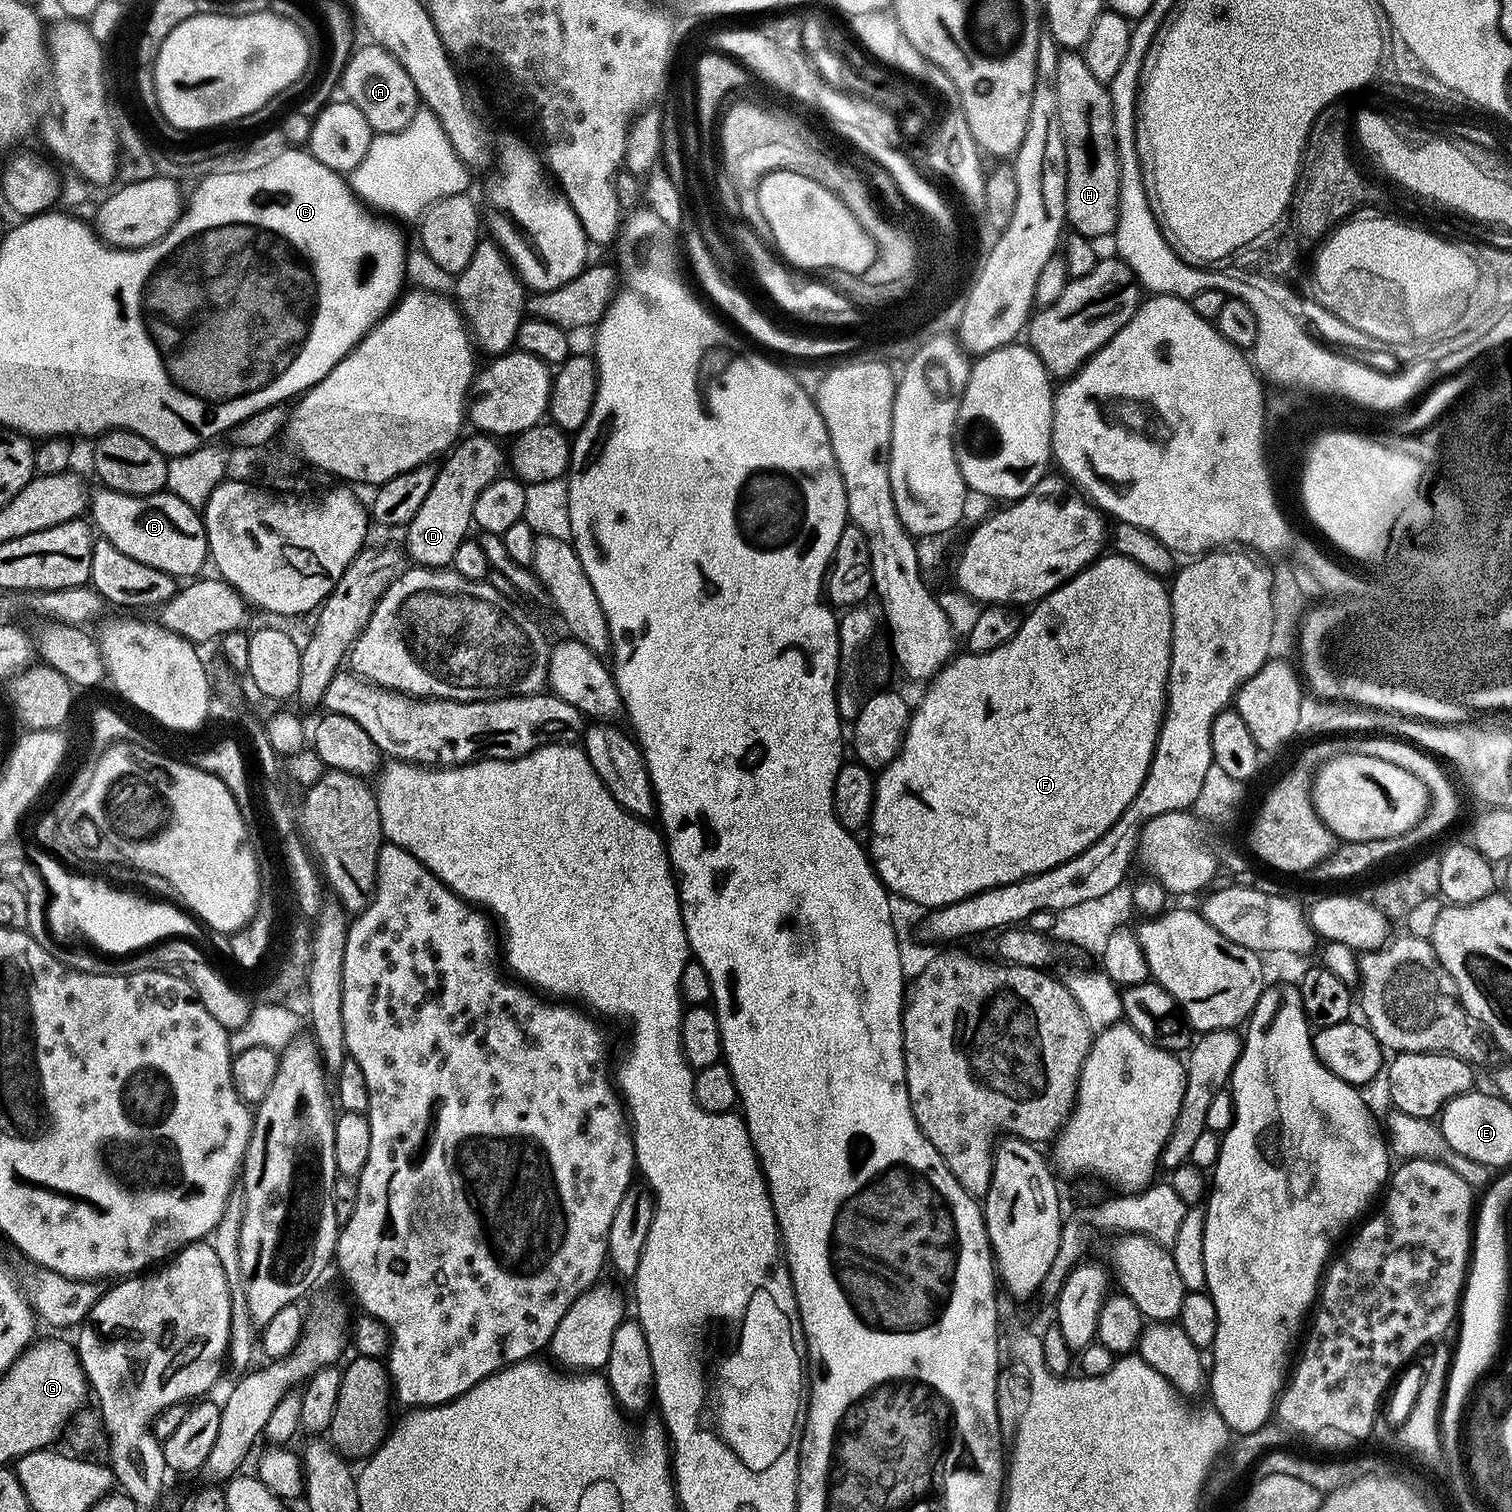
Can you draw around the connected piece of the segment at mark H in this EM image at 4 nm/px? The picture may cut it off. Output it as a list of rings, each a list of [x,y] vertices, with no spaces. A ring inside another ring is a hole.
[[[1076,50],[1061,51],[1058,58],[1058,122],[1066,150],[1066,210],[1071,231],[1077,236],[1111,237],[1116,230],[1119,212],[1119,154],[1116,152],[1112,96],[1086,66],[1083,55]]]

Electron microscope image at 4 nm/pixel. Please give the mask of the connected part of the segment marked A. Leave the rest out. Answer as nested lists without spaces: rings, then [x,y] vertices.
[[[370,44],[362,49],[355,49],[340,80],[340,88],[349,104],[358,106],[362,114],[366,114],[366,122],[370,122],[373,133],[398,132],[414,118],[414,114],[421,107],[420,95],[414,90],[414,82],[410,82],[410,74],[380,44]]]

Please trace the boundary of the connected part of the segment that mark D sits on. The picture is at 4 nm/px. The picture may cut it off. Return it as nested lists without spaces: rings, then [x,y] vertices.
[[[471,434],[465,435],[443,457],[444,465],[441,463],[436,469],[436,477],[434,478],[434,486],[430,486],[430,494],[426,494],[426,499],[422,501],[422,507],[418,509],[418,514],[414,514],[414,518],[406,525],[408,532],[404,536],[403,551],[406,553],[407,559],[413,565],[421,568],[446,568],[451,565],[454,558],[454,550],[458,550],[458,546],[469,535],[468,528],[473,527],[472,511],[474,510],[474,502],[478,502],[478,494],[482,494],[482,490],[486,490],[486,486],[490,486],[490,482],[499,480],[506,468],[506,448],[504,448],[499,439],[492,435]]]

